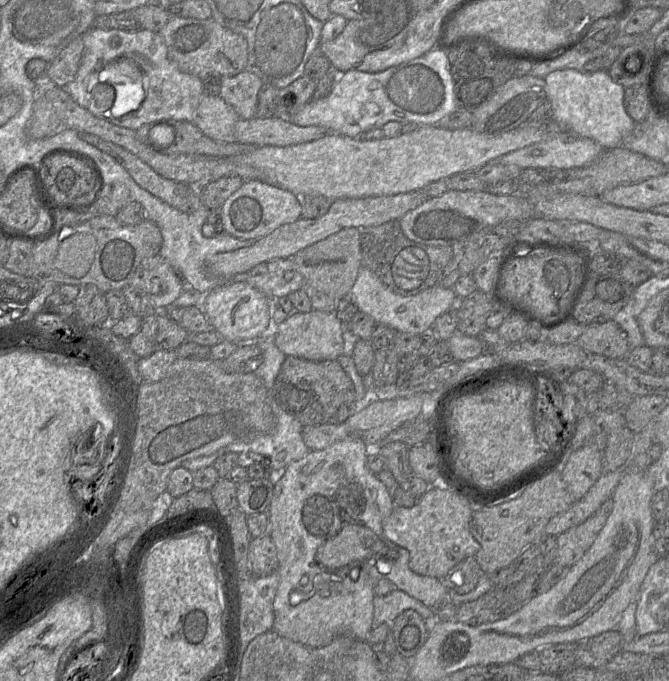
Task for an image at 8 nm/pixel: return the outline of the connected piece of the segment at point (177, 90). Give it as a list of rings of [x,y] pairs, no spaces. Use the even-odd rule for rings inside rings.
[[[91,28],[82,36],[84,52],[78,73],[66,91],[74,101],[92,114],[110,123],[138,130],[144,124],[160,120],[192,122],[205,93],[202,79],[182,71],[169,57],[167,46],[159,32],[146,29],[124,31]]]

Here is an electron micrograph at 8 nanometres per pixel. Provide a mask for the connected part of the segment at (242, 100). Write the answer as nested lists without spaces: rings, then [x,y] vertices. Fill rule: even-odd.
[[[244,70],[234,76],[220,78],[218,95],[236,111],[240,119],[250,119],[256,116],[262,85],[257,75]]]

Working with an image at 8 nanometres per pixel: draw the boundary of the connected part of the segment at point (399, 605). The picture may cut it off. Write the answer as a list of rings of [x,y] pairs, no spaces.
[[[395,589],[384,596],[374,595],[373,606],[372,628],[385,623],[389,625],[390,631],[394,619],[408,609],[416,611],[424,619],[433,619],[435,621],[435,613],[432,609],[399,589]]]

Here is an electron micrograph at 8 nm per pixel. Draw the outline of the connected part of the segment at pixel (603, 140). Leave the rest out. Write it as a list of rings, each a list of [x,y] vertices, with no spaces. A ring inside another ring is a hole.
[[[576,69],[556,70],[544,78],[554,121],[564,129],[594,139],[605,150],[623,147],[624,140],[636,127],[625,108],[625,87],[613,80],[607,70],[586,72]]]

